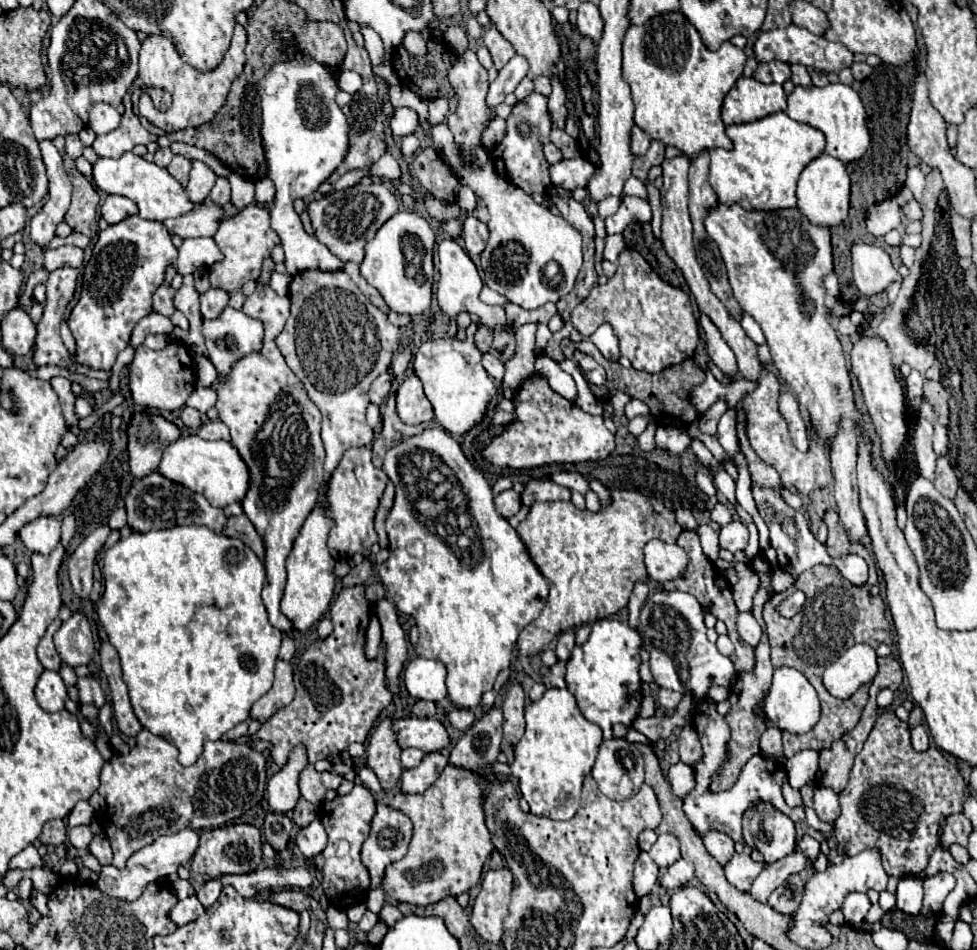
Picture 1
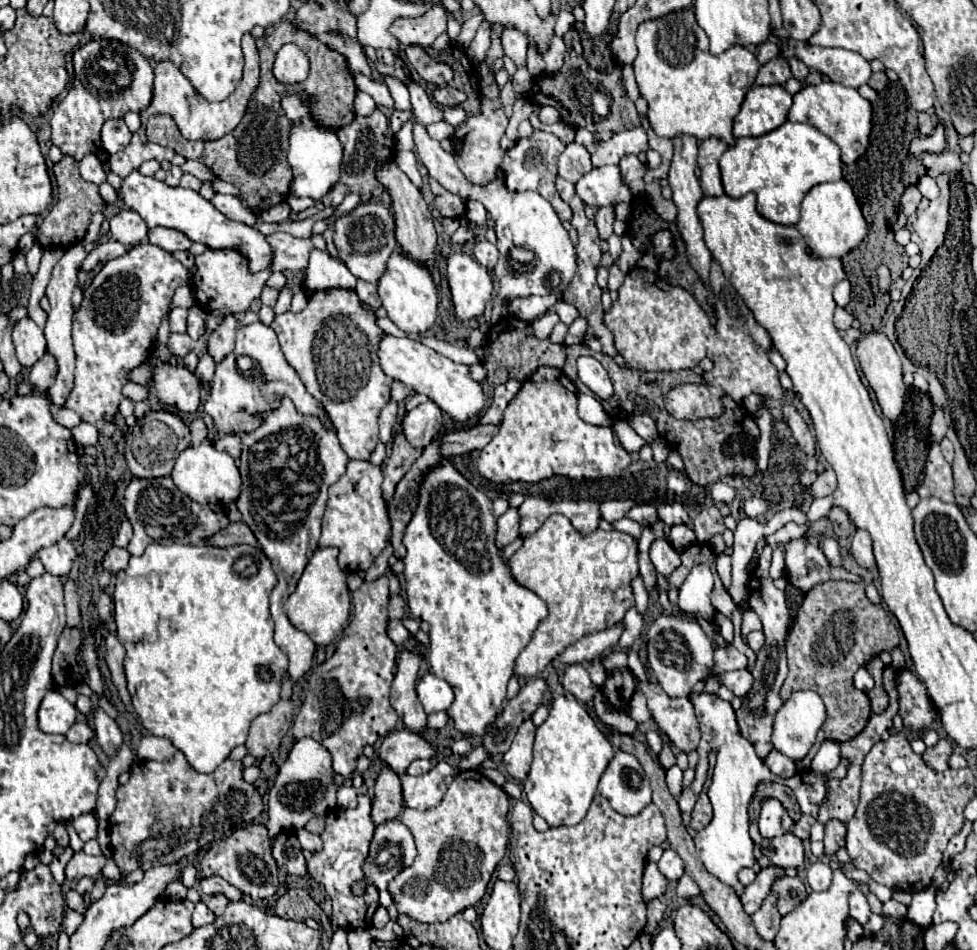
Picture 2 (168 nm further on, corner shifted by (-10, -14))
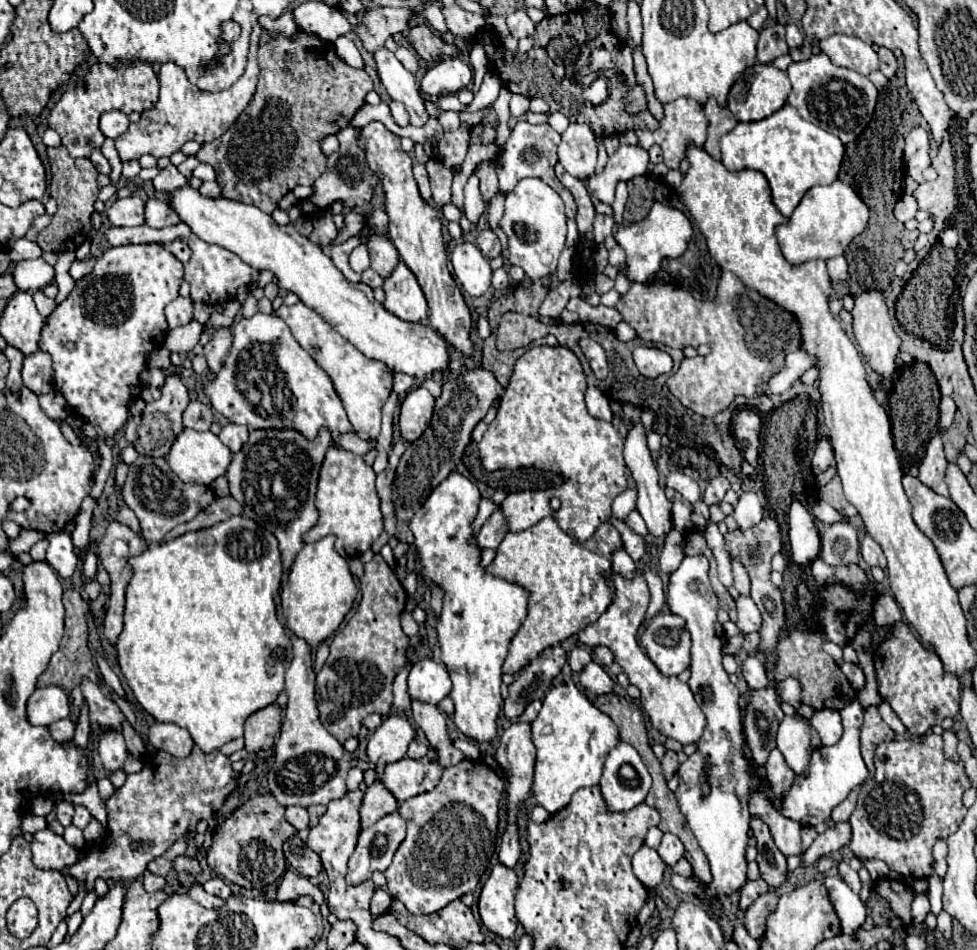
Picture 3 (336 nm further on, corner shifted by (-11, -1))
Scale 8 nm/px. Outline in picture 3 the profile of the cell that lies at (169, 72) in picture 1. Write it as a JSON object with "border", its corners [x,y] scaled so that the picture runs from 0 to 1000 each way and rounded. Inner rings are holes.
{"border":[[[261,26],[257,33],[257,49],[255,49],[255,62],[253,62],[251,77],[245,81],[245,85],[238,92],[224,96],[222,100],[206,96],[204,92],[198,92],[198,87],[189,81],[189,75],[183,68],[175,64],[167,66],[163,75],[163,89],[165,89],[163,106],[155,115],[144,119],[142,129],[132,132],[132,136],[118,146],[118,155],[122,159],[124,169],[142,167],[148,161],[155,161],[159,165],[173,165],[179,159],[183,159],[189,148],[214,151],[226,144],[259,104],[261,89],[265,83],[265,68],[263,68],[265,37],[267,37],[267,26]]]}

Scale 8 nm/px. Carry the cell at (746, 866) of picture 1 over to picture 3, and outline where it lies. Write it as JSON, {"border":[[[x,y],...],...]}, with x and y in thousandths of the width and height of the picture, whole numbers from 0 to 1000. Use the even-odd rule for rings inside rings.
{"border":[[[777,923],[773,927],[765,927],[760,934],[758,934],[758,942],[756,942],[756,957],[765,957],[777,942],[785,940],[787,938],[787,932]]]}

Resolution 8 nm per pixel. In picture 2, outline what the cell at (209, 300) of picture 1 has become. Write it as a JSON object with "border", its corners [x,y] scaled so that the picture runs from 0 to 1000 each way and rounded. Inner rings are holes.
{"border":[[[231,333],[229,339],[217,349],[213,358],[213,373],[223,383],[240,368],[240,349],[244,345],[244,337],[240,333]]]}

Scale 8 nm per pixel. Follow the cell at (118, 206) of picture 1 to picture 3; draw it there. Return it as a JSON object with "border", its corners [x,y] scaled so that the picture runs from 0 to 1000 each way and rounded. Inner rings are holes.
{"border":[[[140,205],[120,209],[112,218],[110,228],[112,228],[116,239],[140,239],[140,237],[146,237],[148,235],[148,214]]]}

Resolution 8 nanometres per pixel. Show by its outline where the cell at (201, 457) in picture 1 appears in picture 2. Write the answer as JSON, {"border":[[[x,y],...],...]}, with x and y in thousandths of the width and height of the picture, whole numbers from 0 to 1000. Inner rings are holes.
{"border":[[[207,465],[205,469],[192,469],[188,476],[184,476],[176,495],[176,505],[182,512],[182,516],[194,522],[199,528],[227,531],[227,533],[242,528],[248,512],[248,503],[240,488],[240,482],[231,476],[223,476],[213,465]]]}

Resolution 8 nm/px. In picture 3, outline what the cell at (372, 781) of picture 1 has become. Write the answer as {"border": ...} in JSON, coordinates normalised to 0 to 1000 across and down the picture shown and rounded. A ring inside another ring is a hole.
{"border":[[[406,854],[372,873],[367,879],[365,894],[357,904],[355,929],[367,932],[380,925],[384,917],[394,917],[400,911],[400,904],[406,892],[412,887],[415,879],[415,862]]]}

